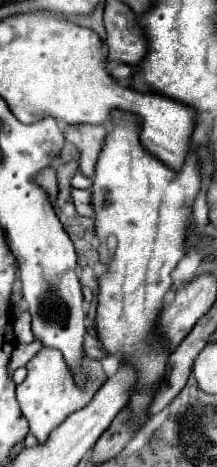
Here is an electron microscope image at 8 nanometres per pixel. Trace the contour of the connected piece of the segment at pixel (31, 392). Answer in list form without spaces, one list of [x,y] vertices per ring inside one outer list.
[[[42,347],[28,363],[26,363],[26,369],[28,369],[28,375],[26,379],[22,381],[22,385],[16,386],[16,398],[20,403],[20,409],[22,409],[22,415],[26,417],[28,425],[30,425],[30,431],[32,435],[38,439],[38,443],[44,443],[48,433],[52,429],[56,429],[70,413],[74,411],[80,411],[84,405],[90,403],[90,399],[94,397],[94,393],[100,389],[100,385],[106,381],[106,375],[102,371],[102,365],[100,361],[94,361],[94,359],[86,359],[86,373],[90,377],[86,389],[80,389],[74,385],[72,381],[72,375],[62,359],[62,353],[58,353],[58,349],[50,349],[50,347]]]

